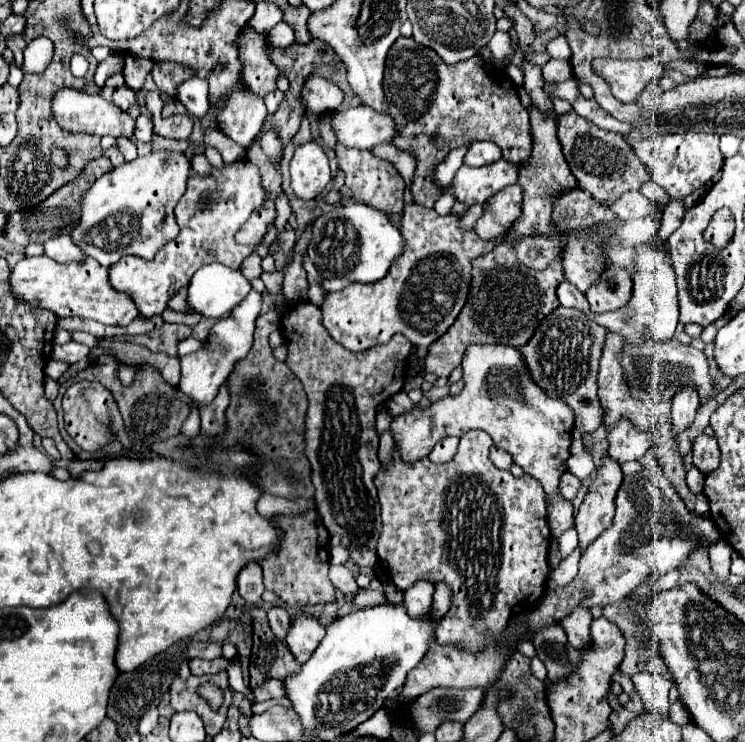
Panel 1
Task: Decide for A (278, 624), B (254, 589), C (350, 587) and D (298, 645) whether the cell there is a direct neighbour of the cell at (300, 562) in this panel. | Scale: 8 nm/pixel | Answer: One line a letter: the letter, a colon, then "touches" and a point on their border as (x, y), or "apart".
A: touches (286, 607)
B: touches (262, 577)
C: touches (329, 578)
D: touches (300, 610)

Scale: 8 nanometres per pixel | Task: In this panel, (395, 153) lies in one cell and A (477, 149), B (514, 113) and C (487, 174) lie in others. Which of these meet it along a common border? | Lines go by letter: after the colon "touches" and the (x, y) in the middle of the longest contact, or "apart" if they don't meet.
A: apart
B: touches (415, 167)
C: apart

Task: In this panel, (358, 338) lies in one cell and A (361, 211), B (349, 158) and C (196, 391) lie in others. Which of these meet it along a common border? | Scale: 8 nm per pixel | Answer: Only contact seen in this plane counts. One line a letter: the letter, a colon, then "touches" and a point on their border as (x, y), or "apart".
A: touches (391, 264)
B: touches (400, 215)
C: apart

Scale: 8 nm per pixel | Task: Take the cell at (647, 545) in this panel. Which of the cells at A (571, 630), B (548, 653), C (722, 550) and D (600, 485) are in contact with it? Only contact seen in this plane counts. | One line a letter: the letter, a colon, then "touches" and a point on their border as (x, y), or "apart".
A: touches (572, 609)
B: touches (542, 627)
C: touches (715, 544)
D: touches (612, 517)

